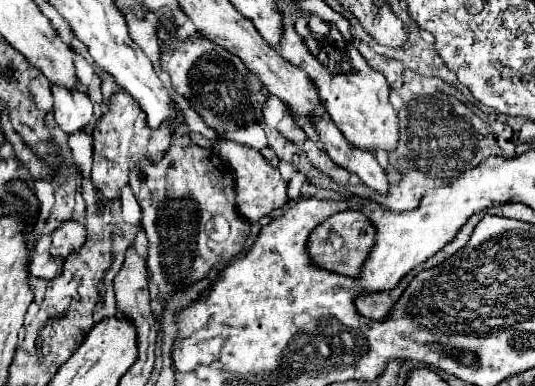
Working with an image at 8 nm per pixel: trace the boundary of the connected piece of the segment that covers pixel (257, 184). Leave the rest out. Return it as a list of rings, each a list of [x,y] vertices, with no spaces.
[[[217,139],[217,141],[213,141],[213,147],[235,171],[237,209],[247,221],[257,223],[261,217],[265,217],[277,209],[283,209],[287,205],[287,201],[289,201],[287,181],[281,179],[281,173],[275,167],[271,167],[257,149],[251,149],[247,145],[239,145],[229,139]]]

